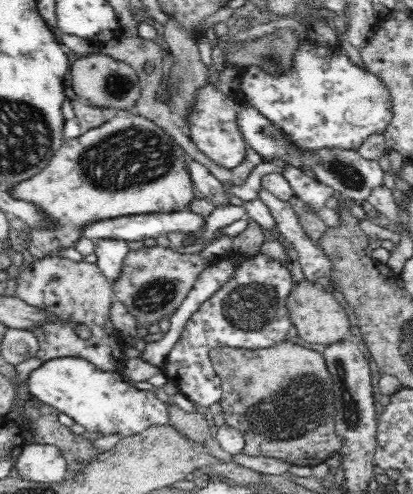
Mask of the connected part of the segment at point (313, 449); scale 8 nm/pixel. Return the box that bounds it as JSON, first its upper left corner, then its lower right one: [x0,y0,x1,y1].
[209,340,344,467]

